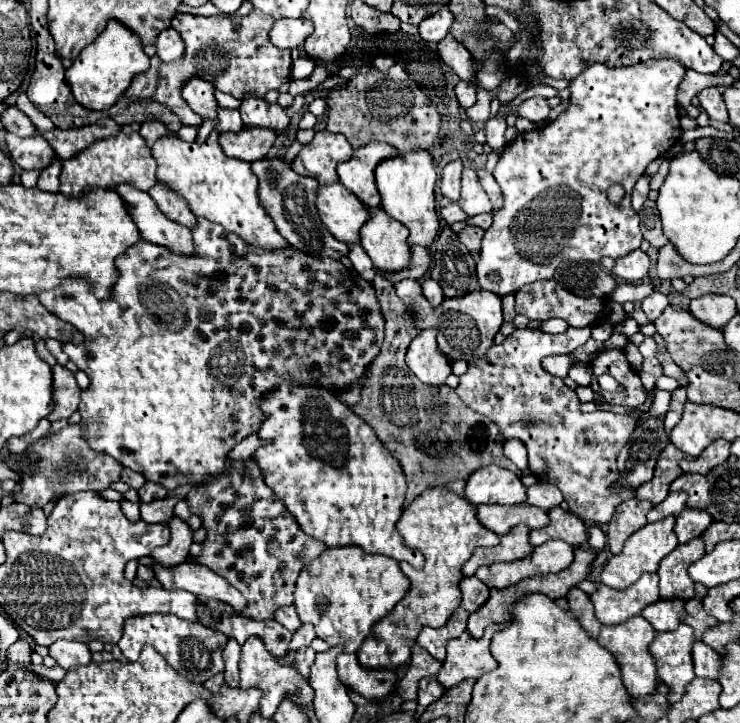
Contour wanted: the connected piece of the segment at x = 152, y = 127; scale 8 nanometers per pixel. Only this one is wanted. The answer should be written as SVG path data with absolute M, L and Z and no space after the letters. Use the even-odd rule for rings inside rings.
M152 117L152 121L144 121L144 123L140 125L140 131L138 131L138 133L146 139L148 145L152 145L160 135L166 133L166 125L160 123L160 121L154 121L154 117Z

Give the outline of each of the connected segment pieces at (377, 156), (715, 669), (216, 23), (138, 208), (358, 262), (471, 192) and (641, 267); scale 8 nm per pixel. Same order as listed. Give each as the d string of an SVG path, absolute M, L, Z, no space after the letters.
M368 143L356 149L350 161L338 165L340 183L356 197L360 197L360 201L368 207L380 207L380 193L374 181L374 167L382 159L392 157L394 153L394 147L388 143Z
M696 641L692 649L692 659L694 659L696 677L702 677L702 679L720 677L720 655L712 647L704 645L702 641Z
M254 9L250 17L242 17L238 25L232 25L226 15L202 17L192 13L176 13L172 19L172 27L182 35L186 43L186 55L176 63L162 63L160 85L152 99L172 109L184 125L202 125L202 117L198 113L192 113L192 109L188 109L186 101L180 95L182 85L190 77L206 79L214 87L234 95L236 99L242 99L248 91L256 93L258 97L264 97L266 91L278 89L282 83L290 81L292 57L290 51L282 51L268 41L272 25L274 19L258 9Z
M132 185L116 187L118 195L128 205L128 213L132 221L140 229L140 235L152 243L170 247L176 253L192 255L192 233L186 225L176 225L176 221L168 221L164 213L160 213L158 205L148 197L148 193L140 193L140 189L132 189Z
M356 243L356 245L350 245L348 259L352 261L354 269L356 269L366 281L372 281L372 279L374 279L374 275L376 275L376 273L374 273L374 267L372 267L368 255L364 253L364 249L362 249L358 243Z
M474 169L462 171L462 197L458 205L468 213L468 217L474 217L480 213L492 213L492 203L488 201L488 195L484 193Z
M636 249L620 259L616 259L612 275L628 281L628 283L638 283L648 275L648 267L650 267L650 259L642 249Z

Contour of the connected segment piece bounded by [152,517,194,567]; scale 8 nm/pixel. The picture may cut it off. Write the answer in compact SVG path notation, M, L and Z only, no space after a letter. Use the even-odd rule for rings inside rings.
M172 517L168 527L170 527L170 533L172 533L170 543L162 547L162 553L160 553L160 547L156 547L152 551L152 559L166 565L166 567L184 563L188 559L190 545L194 543L194 539L192 539L194 529L186 521L182 521L180 517Z

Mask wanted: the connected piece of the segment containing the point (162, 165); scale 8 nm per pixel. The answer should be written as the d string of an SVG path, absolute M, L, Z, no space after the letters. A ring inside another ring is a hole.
M168 131L160 141L156 141L156 145L152 145L152 155L158 163L158 181L180 193L196 217L206 217L208 221L222 225L226 231L240 235L246 243L262 249L288 247L258 201L258 177L252 173L250 163L224 157L218 143L218 131L212 131L204 143L188 143L178 137L178 133Z

